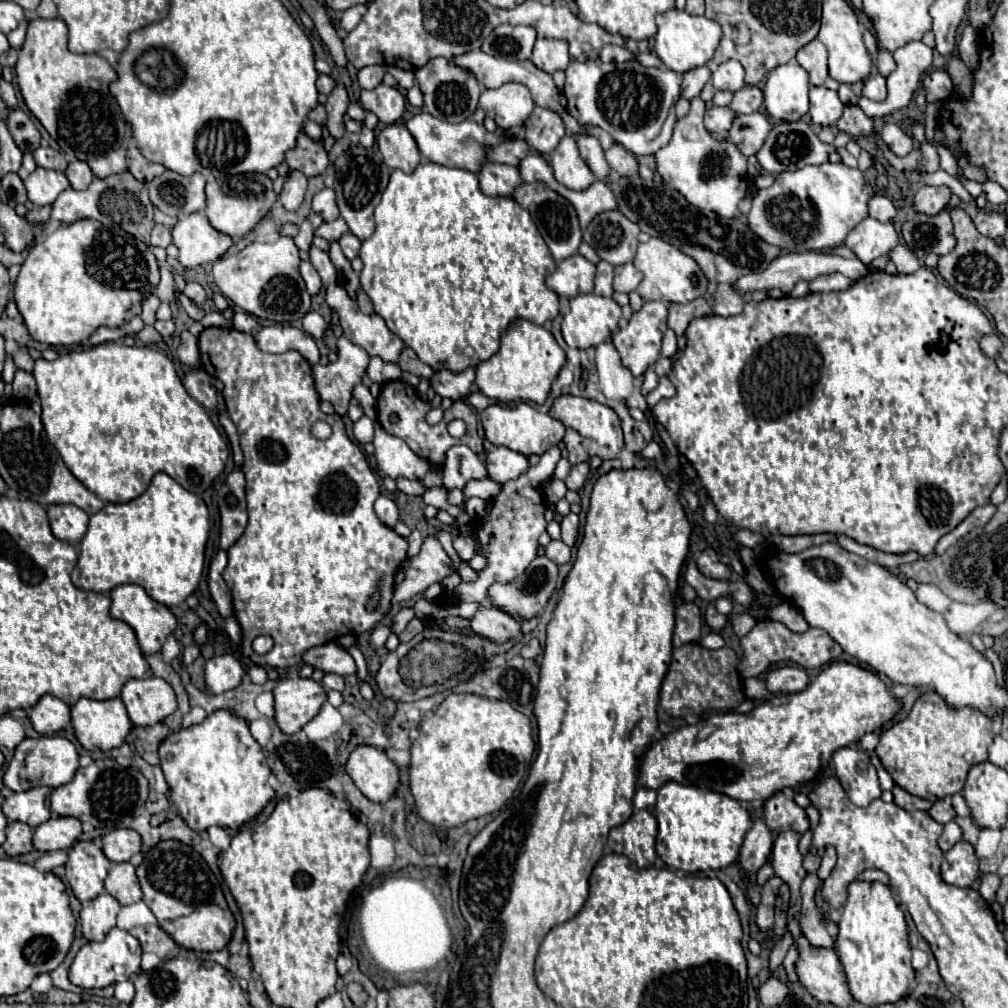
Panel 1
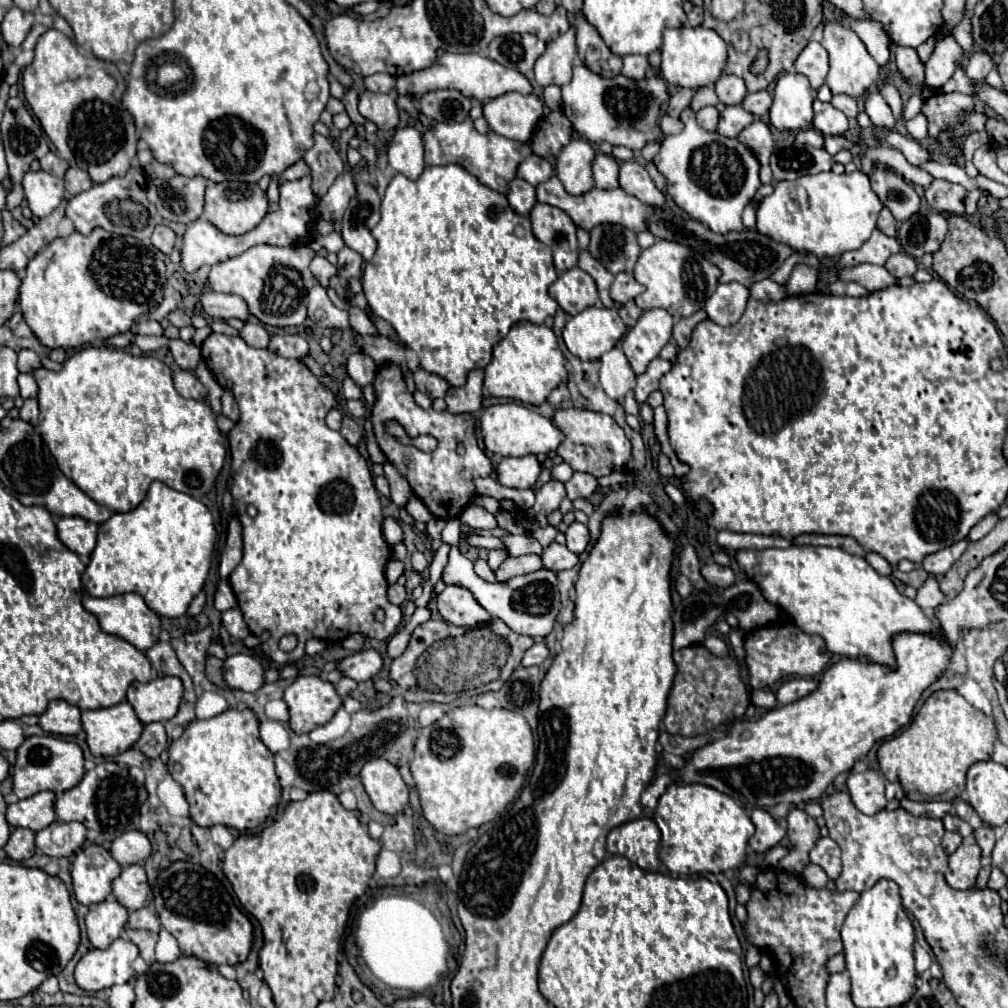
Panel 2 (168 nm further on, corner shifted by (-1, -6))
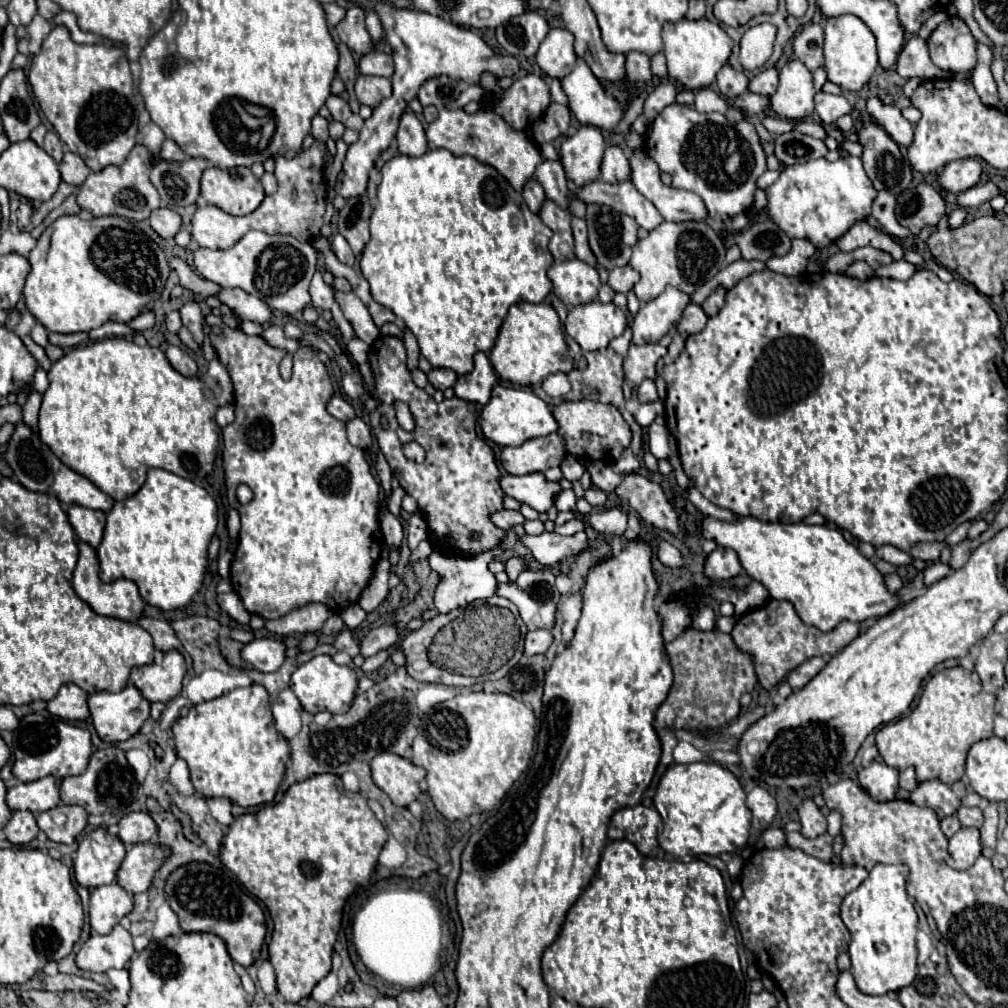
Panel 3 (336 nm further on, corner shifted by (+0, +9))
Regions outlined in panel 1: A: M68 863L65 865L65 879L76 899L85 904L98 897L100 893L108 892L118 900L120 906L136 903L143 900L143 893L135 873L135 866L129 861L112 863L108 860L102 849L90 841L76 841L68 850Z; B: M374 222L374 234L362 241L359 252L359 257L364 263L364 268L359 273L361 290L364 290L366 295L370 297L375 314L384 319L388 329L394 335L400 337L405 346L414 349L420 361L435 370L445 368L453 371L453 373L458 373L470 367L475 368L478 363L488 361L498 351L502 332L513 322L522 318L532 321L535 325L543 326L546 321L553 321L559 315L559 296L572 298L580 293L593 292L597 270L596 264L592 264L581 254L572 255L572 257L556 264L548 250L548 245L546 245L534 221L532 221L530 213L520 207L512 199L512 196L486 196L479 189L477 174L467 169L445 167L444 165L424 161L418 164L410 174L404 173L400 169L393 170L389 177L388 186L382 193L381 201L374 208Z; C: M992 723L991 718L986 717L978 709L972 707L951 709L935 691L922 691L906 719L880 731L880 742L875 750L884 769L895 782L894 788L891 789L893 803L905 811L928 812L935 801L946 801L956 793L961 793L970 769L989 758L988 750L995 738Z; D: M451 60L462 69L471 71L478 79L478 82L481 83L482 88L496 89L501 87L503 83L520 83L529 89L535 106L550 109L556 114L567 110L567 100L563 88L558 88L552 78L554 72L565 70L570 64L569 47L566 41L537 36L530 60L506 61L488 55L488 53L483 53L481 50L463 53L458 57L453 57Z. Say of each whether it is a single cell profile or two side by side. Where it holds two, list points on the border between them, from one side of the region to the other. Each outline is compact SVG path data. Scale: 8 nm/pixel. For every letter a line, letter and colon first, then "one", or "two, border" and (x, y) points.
A: two, border (112, 863), (103, 881), (105, 891)
B: two, border (557, 264), (544, 281), (558, 296)
C: two, border (895, 785), (897, 784), (911, 794), (925, 798), (932, 803)
D: two, border (530, 60), (539, 68), (551, 74)

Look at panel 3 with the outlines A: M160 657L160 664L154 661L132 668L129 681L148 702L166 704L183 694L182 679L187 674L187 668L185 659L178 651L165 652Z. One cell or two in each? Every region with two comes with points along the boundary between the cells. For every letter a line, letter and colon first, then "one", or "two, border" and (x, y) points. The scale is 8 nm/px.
A: one

